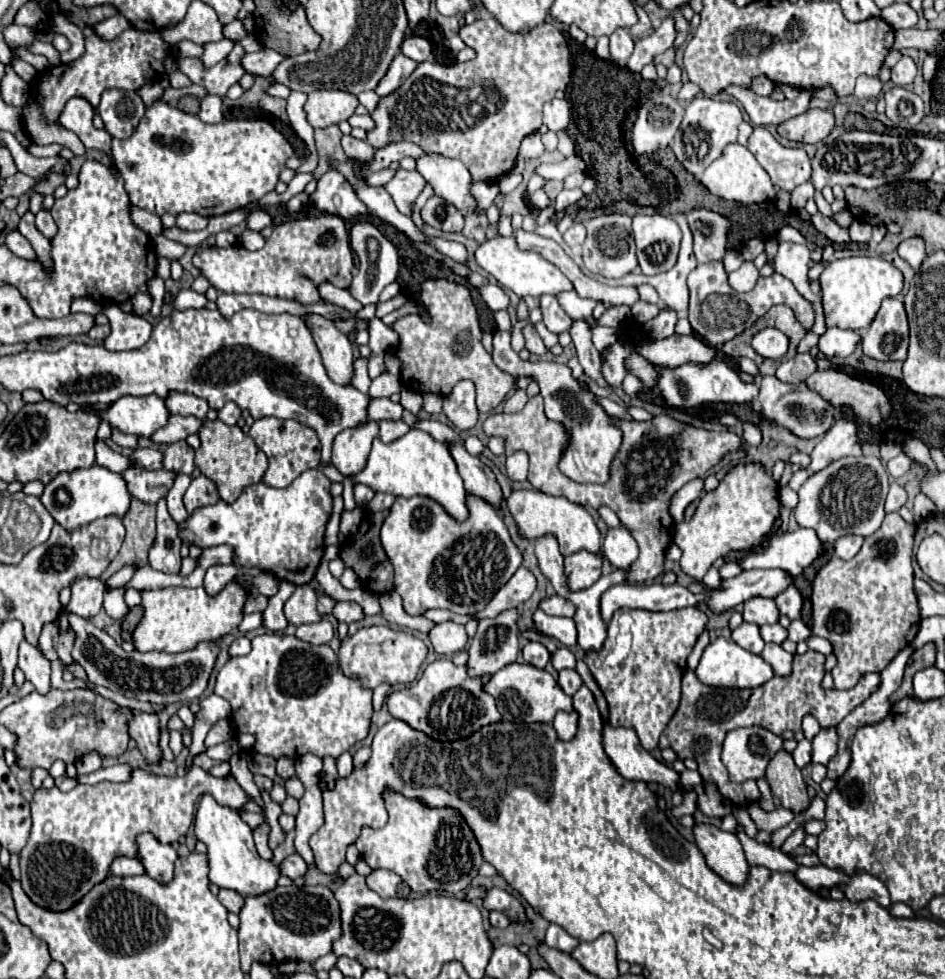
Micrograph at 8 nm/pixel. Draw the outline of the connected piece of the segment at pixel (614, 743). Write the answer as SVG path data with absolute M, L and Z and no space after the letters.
M610 723L604 725L604 751L610 757L610 761L614 763L614 767L618 769L618 773L628 779L628 781L644 781L644 783L662 783L664 787L668 787L670 791L680 791L684 793L684 789L680 787L680 775L678 771L674 771L672 767L656 761L638 741L636 733L632 729L614 729Z

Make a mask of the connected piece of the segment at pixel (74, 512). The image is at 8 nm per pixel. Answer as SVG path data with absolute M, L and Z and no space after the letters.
M92 465L88 469L78 469L72 473L58 473L46 485L40 501L48 509L48 513L54 517L56 523L60 523L64 529L76 529L76 527L88 525L96 519L108 517L108 515L124 517L130 509L132 497L128 493L126 481L120 473L112 473L106 467Z

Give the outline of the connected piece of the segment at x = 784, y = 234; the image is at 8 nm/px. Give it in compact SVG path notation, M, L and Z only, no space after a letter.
M786 225L784 229L780 229L778 239L780 239L780 241L792 241L792 243L804 243L804 241L806 241L806 239L800 235L800 231L794 229L794 227L790 227L790 225Z

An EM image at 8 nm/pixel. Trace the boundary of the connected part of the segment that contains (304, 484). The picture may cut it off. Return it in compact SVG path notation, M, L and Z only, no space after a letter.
M306 469L296 481L284 489L276 489L264 483L256 483L244 489L240 499L232 505L218 501L216 505L208 505L204 509L196 509L190 513L188 521L178 525L178 535L182 545L186 547L216 547L216 545L232 545L234 547L234 563L242 567L260 567L266 573L290 581L294 585L304 585L314 579L316 567L322 559L324 551L324 529L332 513L332 495L330 481L320 469Z

